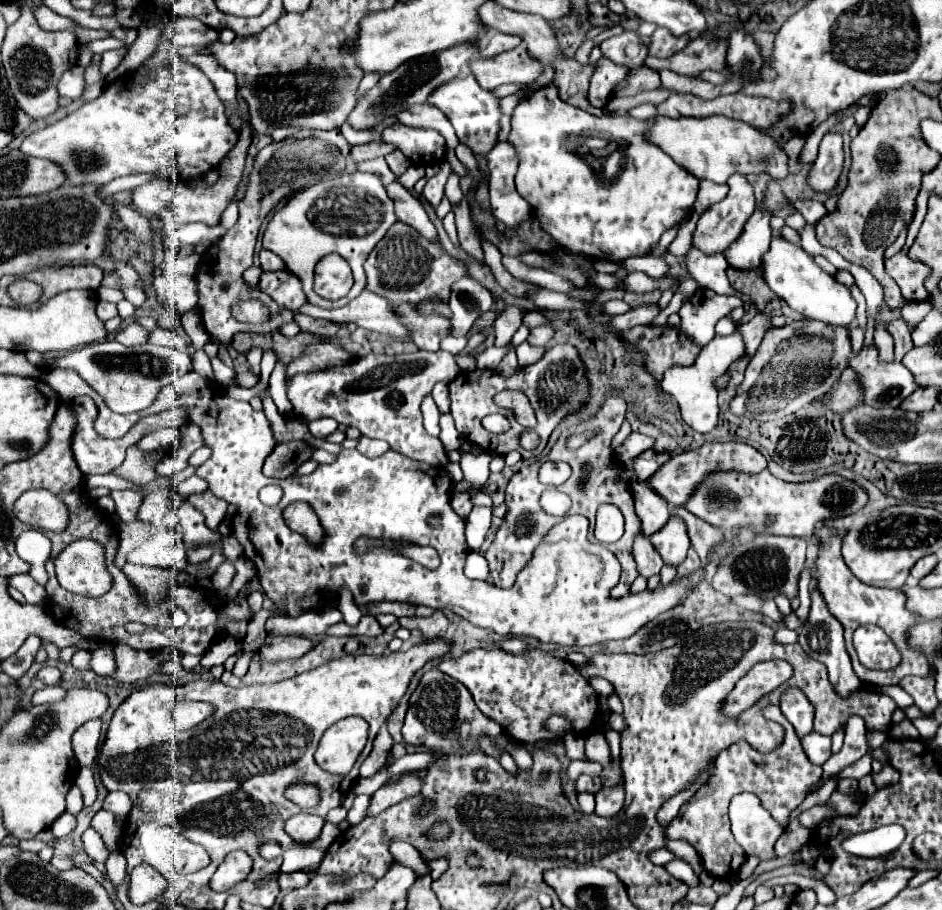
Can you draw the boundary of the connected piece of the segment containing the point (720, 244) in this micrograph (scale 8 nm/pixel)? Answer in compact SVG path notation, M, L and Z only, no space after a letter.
M730 176L728 180L728 186L730 186L730 192L728 196L718 202L718 204L712 204L698 220L698 226L692 234L692 246L698 248L700 252L712 256L712 254L724 254L728 250L728 246L732 244L732 240L736 240L746 224L746 220L752 216L754 208L756 208L756 202L754 202L754 190L752 186L748 184L748 180L744 176Z

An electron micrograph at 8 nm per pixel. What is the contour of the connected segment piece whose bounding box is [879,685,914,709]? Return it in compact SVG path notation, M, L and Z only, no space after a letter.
M899 685L882 686L879 688L879 691L892 698L896 702L898 708L904 709L914 705L912 697Z

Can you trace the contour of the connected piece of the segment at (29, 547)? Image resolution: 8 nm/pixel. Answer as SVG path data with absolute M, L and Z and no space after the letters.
M26 530L16 540L16 552L22 560L30 564L29 575L44 586L48 581L45 564L50 558L50 540L40 530Z

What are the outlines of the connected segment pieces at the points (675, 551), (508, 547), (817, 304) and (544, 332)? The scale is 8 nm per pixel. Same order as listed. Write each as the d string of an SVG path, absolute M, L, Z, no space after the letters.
M670 516L668 524L660 528L660 532L654 532L650 536L652 544L656 546L658 554L662 556L664 564L682 564L686 558L686 552L690 548L690 538L686 532L686 524L680 516Z
M540 460L524 464L510 478L510 482L506 486L508 512L504 516L502 526L496 532L494 542L490 544L490 548L484 554L484 558L488 560L488 566L490 566L490 580L492 580L492 584L496 584L500 588L510 588L514 584L518 572L526 566L534 548L542 540L542 536L550 530L550 526L554 526L558 522L558 516L546 514L540 506L540 494L544 492L544 486L538 480L538 464L540 464Z
M774 236L770 252L766 252L762 258L760 270L764 272L764 280L772 288L772 292L776 292L792 310L800 312L804 318L844 328L850 328L852 322L856 320L858 304L852 298L850 290L838 280L834 280L830 274L820 270L814 264L812 256L804 252L800 244L792 244L780 236Z
M537 326L531 329L528 342L534 347L546 348L552 338L554 338L554 328L551 326Z

